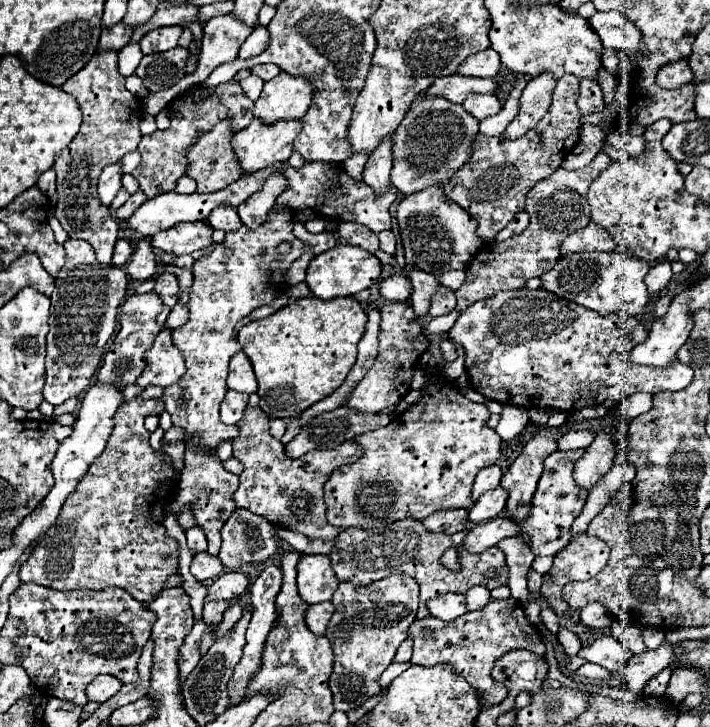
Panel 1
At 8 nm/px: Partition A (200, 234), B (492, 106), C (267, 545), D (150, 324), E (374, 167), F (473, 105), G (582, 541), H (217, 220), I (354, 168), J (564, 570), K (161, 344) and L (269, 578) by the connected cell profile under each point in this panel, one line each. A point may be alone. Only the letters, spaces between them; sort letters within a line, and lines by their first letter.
A
B F
C
D
E
G J
H
I
K
L

